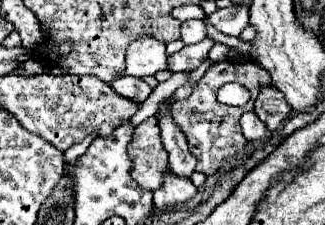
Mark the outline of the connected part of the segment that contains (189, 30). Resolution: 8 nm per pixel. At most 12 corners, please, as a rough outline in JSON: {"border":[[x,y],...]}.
{"border":[[197,19],[181,25],[185,45],[199,43],[207,37],[205,23]]}

